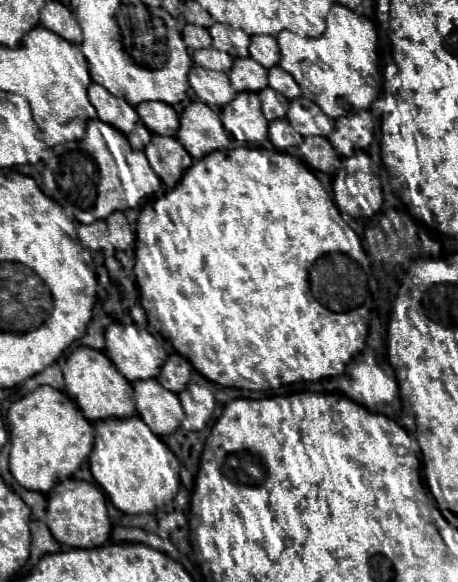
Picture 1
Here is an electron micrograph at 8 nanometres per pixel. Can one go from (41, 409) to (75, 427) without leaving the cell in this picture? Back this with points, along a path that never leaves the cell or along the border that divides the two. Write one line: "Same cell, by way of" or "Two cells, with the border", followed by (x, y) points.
Same cell, by way of (54, 429)

